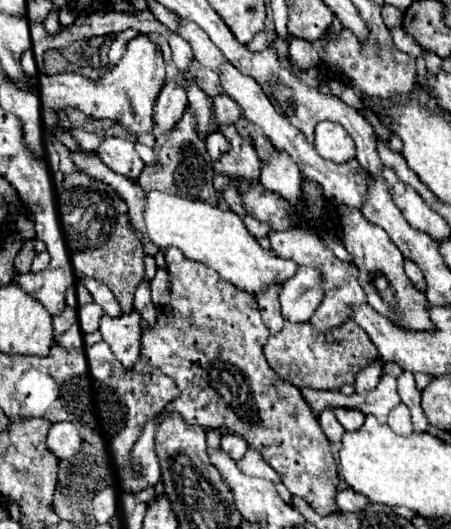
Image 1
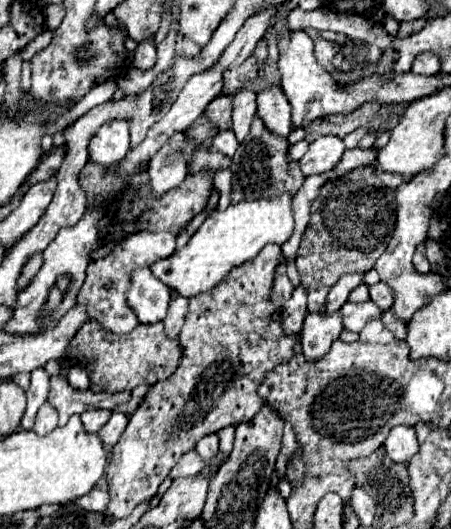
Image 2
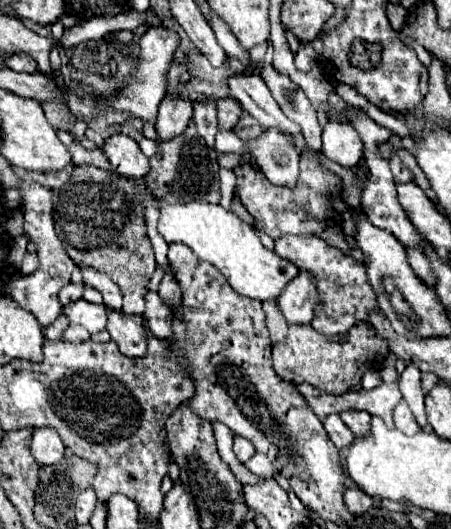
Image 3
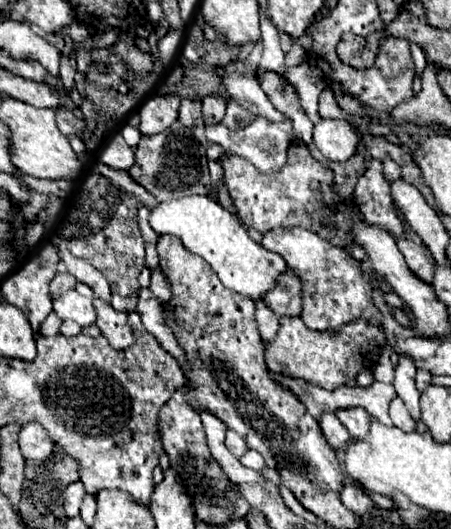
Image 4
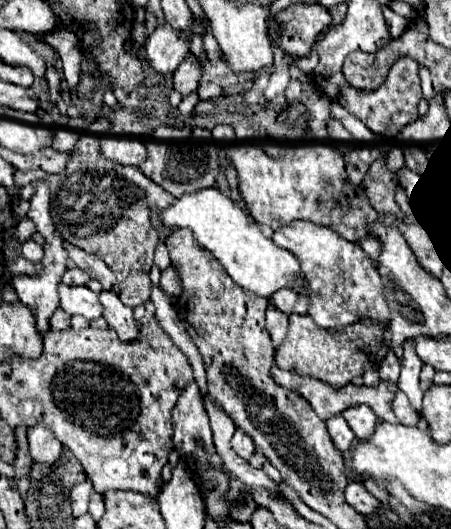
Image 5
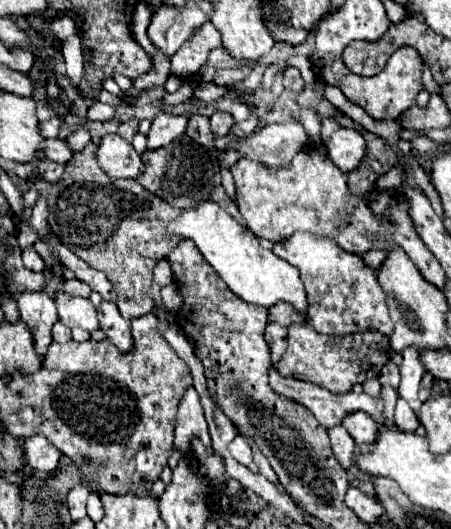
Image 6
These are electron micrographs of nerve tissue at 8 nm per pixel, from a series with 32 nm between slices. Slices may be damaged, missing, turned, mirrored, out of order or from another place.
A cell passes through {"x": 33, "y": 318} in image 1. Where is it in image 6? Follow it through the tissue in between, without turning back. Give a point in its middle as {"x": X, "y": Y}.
{"x": 14, "y": 350}

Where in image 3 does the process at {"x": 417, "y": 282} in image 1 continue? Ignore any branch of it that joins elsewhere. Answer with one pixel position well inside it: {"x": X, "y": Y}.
{"x": 423, "y": 270}

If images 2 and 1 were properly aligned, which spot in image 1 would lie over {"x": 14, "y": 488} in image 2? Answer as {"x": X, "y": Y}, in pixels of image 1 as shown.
{"x": 433, "y": 489}

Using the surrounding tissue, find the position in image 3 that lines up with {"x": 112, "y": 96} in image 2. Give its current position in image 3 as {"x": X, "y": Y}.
{"x": 338, "y": 96}

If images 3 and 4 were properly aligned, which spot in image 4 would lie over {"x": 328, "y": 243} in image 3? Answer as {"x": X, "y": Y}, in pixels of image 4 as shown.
{"x": 318, "y": 236}

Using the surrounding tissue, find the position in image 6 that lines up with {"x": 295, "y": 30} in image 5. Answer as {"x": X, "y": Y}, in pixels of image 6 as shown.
{"x": 295, "y": 17}

